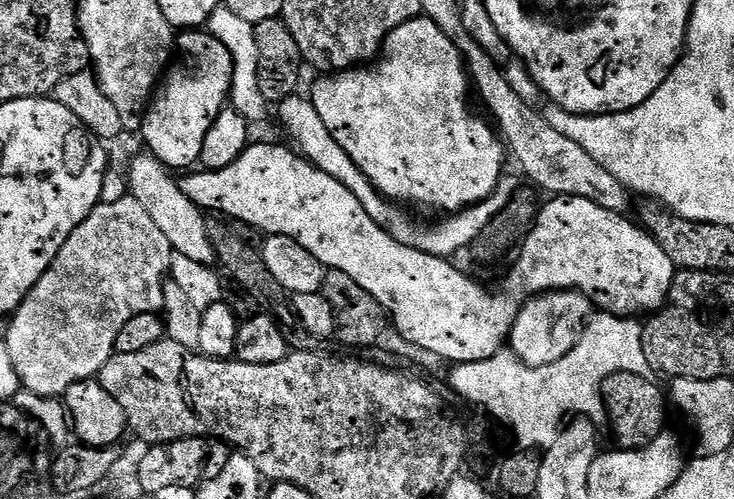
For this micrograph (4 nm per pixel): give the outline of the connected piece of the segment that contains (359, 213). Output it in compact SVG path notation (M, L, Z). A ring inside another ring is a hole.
M249 143L243 152L232 165L226 166L220 171L213 171L212 178L212 208L213 213L224 214L220 212L228 212L227 219L232 222L236 220L245 220L252 228L264 232L268 236L289 236L294 238L294 242L298 242L298 246L306 246L306 250L310 250L310 254L314 254L314 258L318 258L318 262L322 262L325 269L342 270L342 274L347 274L349 278L354 278L354 282L358 282L358 286L362 286L362 290L366 290L366 294L370 294L370 298L374 298L374 302L378 302L378 306L382 306L385 313L390 317L390 324L396 327L396 332L408 344L413 344L416 348L421 348L424 352L429 352L432 356L437 356L440 360L449 360L449 365L469 364L470 362L482 362L486 358L494 358L501 355L505 351L506 345L509 343L509 336L515 319L518 318L519 312L524 308L524 304L532 297L540 296L546 292L554 291L578 291L582 293L586 299L590 300L593 305L601 312L608 312L611 316L626 316L629 318L643 317L643 312L647 314L655 314L668 303L668 291L674 282L677 274L677 266L674 262L670 262L666 250L662 250L662 246L658 246L658 242L635 219L627 220L627 215L619 212L611 212L602 206L598 206L598 202L590 202L590 198L578 198L577 196L557 196L553 195L548 205L541 207L536 213L536 223L533 224L528 235L524 237L519 245L518 251L515 253L516 261L512 264L512 269L504 276L504 281L497 288L483 288L476 280L471 280L464 272L459 272L452 265L451 259L442 256L431 256L417 248L410 246L402 246L402 242L398 242L389 232L382 230L382 226L378 226L378 222L374 222L374 218L370 218L370 214L366 214L366 210L362 210L362 202L358 202L358 198L354 198L354 194L350 194L350 190L346 190L346 186L342 186L342 182L338 182L334 178L330 178L330 174L326 174L322 170L315 168L310 161L305 160L303 155L291 152L288 148L283 148L280 144L255 144Z

